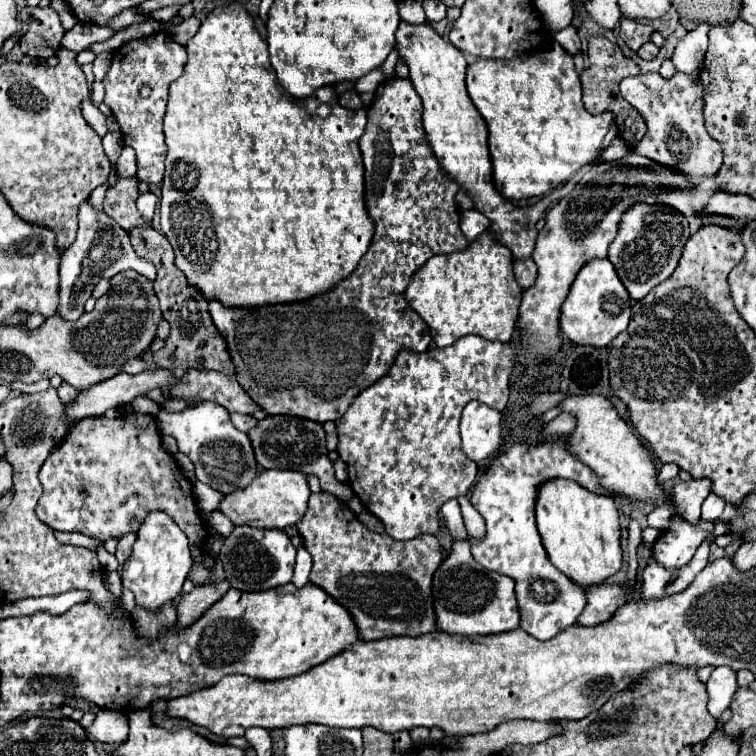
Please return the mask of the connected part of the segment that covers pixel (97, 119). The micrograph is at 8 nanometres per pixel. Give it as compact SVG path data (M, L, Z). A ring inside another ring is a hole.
M83 101L81 109L83 109L83 115L85 115L85 121L91 125L99 137L103 137L108 132L107 117L97 107L93 107L91 101Z

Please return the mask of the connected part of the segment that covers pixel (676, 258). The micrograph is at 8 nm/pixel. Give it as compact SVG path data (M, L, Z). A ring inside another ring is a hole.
M637 203L631 207L631 211L627 211L627 215L623 215L619 235L609 247L609 259L615 265L617 275L627 287L631 299L643 299L653 287L671 277L681 261L681 253L689 237L689 221L685 215L667 205Z

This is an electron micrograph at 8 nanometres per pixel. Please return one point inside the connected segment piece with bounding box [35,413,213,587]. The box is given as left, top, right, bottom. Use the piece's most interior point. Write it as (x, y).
(106, 476)

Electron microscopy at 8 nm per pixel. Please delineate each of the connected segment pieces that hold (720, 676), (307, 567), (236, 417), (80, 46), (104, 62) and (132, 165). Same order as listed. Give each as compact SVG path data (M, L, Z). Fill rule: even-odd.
M717 667L709 681L707 681L707 693L709 693L709 713L719 719L721 713L731 705L731 699L735 691L739 689L737 685L737 673L731 667Z
M305 547L297 549L297 563L295 563L295 575L293 575L293 585L303 587L305 583L309 583L309 575L313 569L313 559L307 553Z
M231 413L231 421L233 421L233 425L235 425L239 431L243 431L243 433L253 431L253 429L257 427L257 423L259 423L255 417L249 417L249 415L239 415L239 413Z
M77 23L71 30L67 31L61 40L60 47L79 53L91 44L105 41L111 38L116 30L107 26L99 26L88 23Z
M103 52L96 55L93 61L93 74L94 79L97 81L102 81L110 68L113 54L110 52Z
M125 145L121 151L121 157L117 161L117 175L119 177L133 177L137 173L137 157L133 147Z

